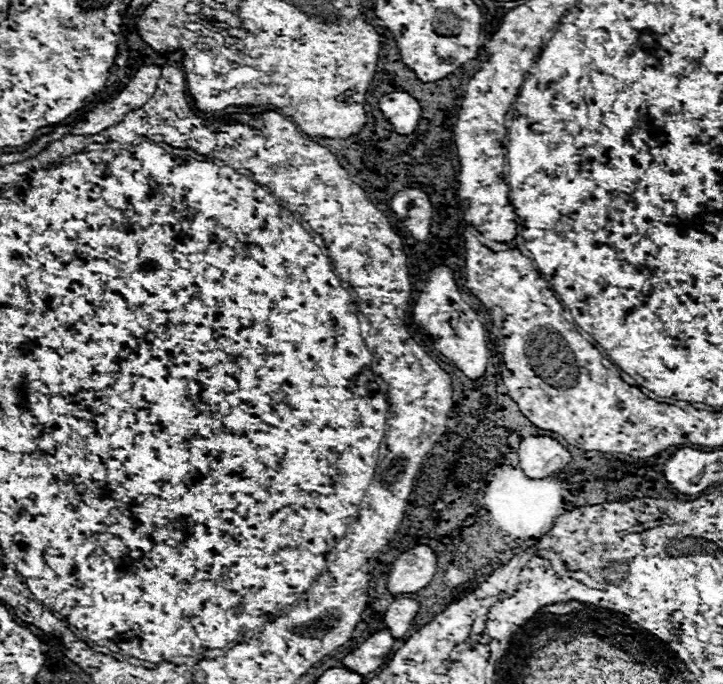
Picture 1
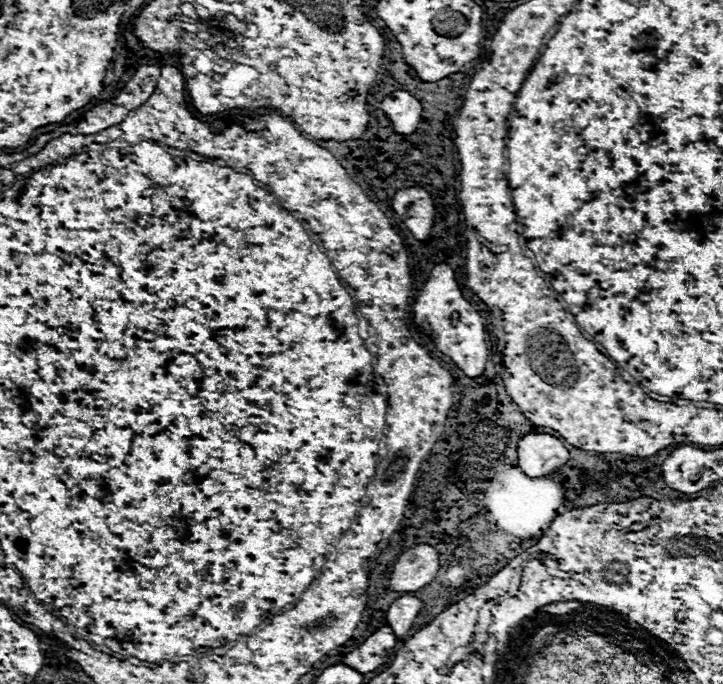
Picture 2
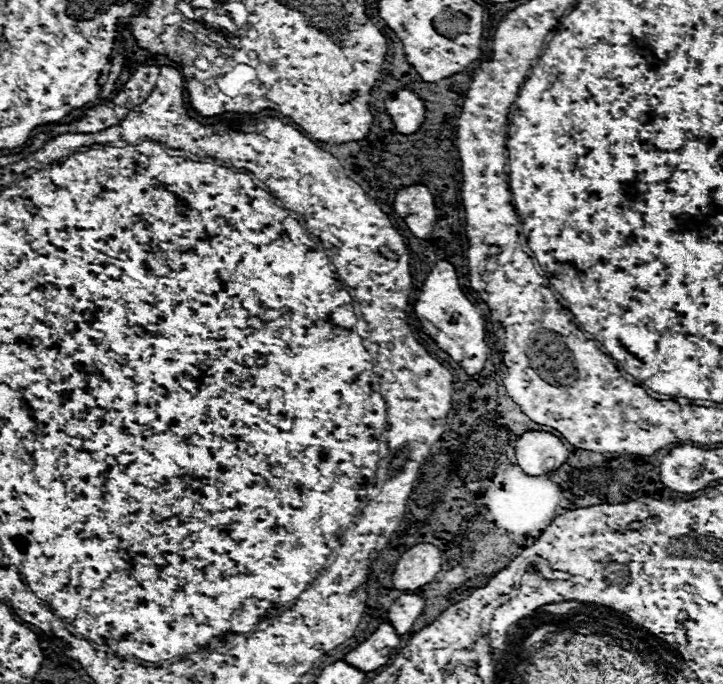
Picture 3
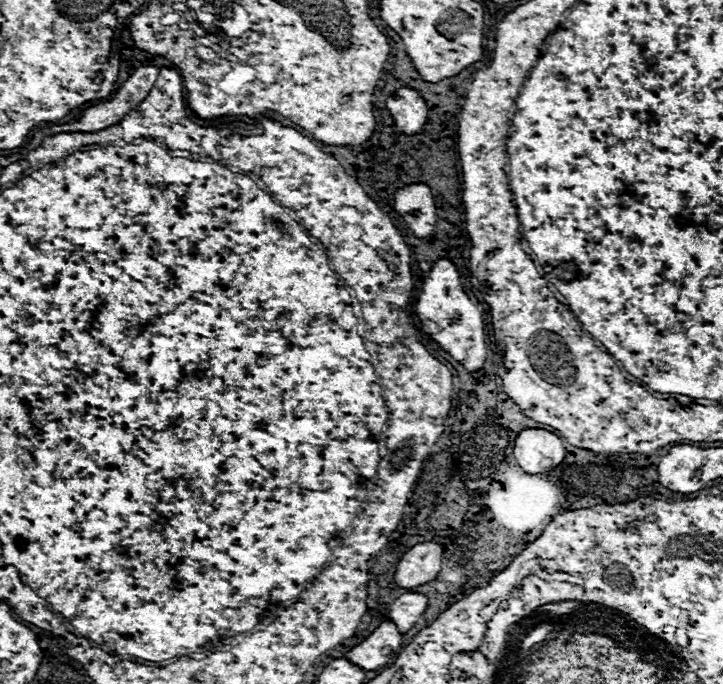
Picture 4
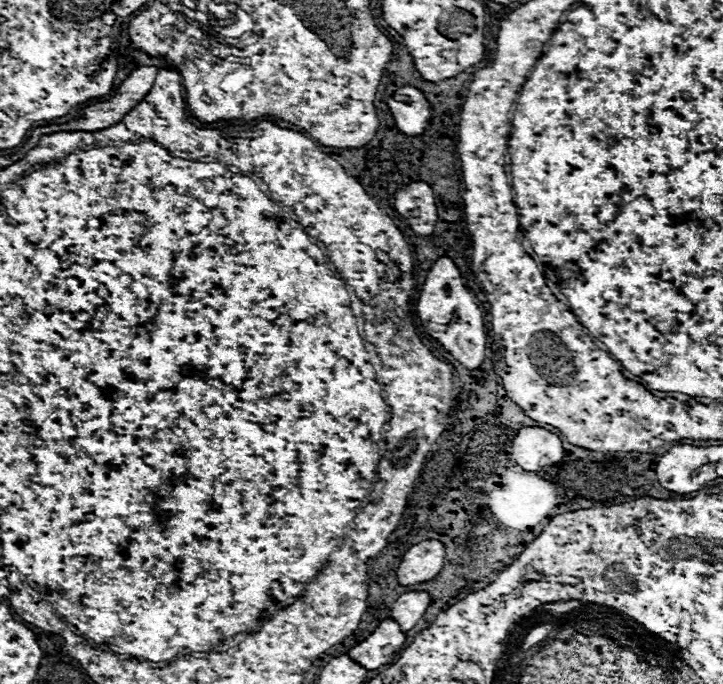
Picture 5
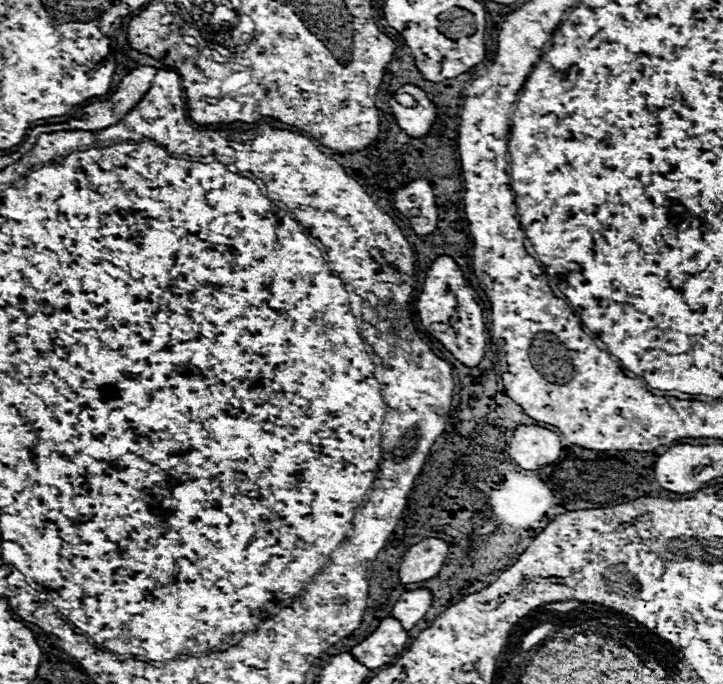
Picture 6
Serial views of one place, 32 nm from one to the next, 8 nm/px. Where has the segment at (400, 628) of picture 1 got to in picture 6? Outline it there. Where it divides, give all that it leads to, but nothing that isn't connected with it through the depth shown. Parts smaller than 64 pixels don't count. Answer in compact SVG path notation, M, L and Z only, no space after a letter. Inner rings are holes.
M428 588L408 590L394 604L392 616L396 616L406 630L410 630L418 624L418 620L424 618L430 606L432 606L432 592Z

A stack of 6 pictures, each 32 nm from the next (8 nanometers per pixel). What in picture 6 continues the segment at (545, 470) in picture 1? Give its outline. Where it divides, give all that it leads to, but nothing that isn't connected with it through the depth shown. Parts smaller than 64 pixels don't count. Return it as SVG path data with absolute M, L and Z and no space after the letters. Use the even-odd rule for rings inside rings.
M518 426L510 442L510 456L524 470L538 470L562 454L560 436L542 426Z

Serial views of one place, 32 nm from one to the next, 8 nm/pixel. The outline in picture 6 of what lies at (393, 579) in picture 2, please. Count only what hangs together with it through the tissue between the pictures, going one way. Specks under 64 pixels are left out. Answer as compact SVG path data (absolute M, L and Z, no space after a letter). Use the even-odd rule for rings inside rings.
M424 538L422 542L414 544L406 552L406 556L400 564L398 576L404 584L430 580L442 570L446 556L448 556L448 544L444 540Z

